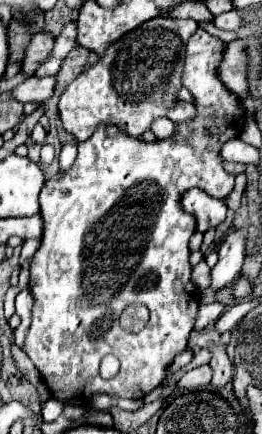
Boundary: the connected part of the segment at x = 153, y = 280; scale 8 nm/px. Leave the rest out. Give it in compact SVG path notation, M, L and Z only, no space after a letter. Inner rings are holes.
M198 29L190 41L186 43L186 59L184 59L184 71L182 71L182 85L192 93L194 97L194 107L196 107L196 117L192 121L186 123L178 123L176 125L176 135L172 139L156 139L152 143L134 139L134 137L126 137L126 133L114 125L114 123L100 123L98 129L94 131L94 135L78 145L78 157L72 163L72 167L66 173L58 173L52 179L46 181L42 193L40 193L40 215L44 219L44 233L42 233L42 243L30 263L30 293L34 297L34 305L32 305L32 325L24 343L24 351L28 353L28 357L32 359L32 363L36 365L36 369L42 375L42 381L46 383L46 387L50 389L50 393L64 401L64 403L76 403L76 405L84 405L90 401L92 393L108 393L108 395L118 395L118 397L128 397L128 399L142 399L144 395L148 395L152 389L156 389L164 377L166 377L166 367L170 365L170 361L182 353L188 345L188 335L194 329L194 321L196 321L196 313L198 313L198 305L200 305L200 291L198 287L192 283L190 279L190 249L188 249L188 241L192 237L192 233L196 231L196 219L192 213L186 213L182 209L182 195L197 187L205 191L208 195L224 199L232 187L234 187L234 175L226 173L222 167L222 157L220 157L220 149L226 141L236 139L246 123L244 117L244 105L238 101L238 97L234 93L230 93L230 89L220 81L218 77L218 67L222 61L222 51L224 51L224 41L218 37L208 35L204 29ZM132 303L142 303L150 309L150 321L148 325L140 331L140 333L130 333L124 331L122 327L118 327L118 317L122 315L122 311L132 305ZM106 355L116 355L120 361L120 371L116 377L112 379L102 379L100 377L100 361Z

